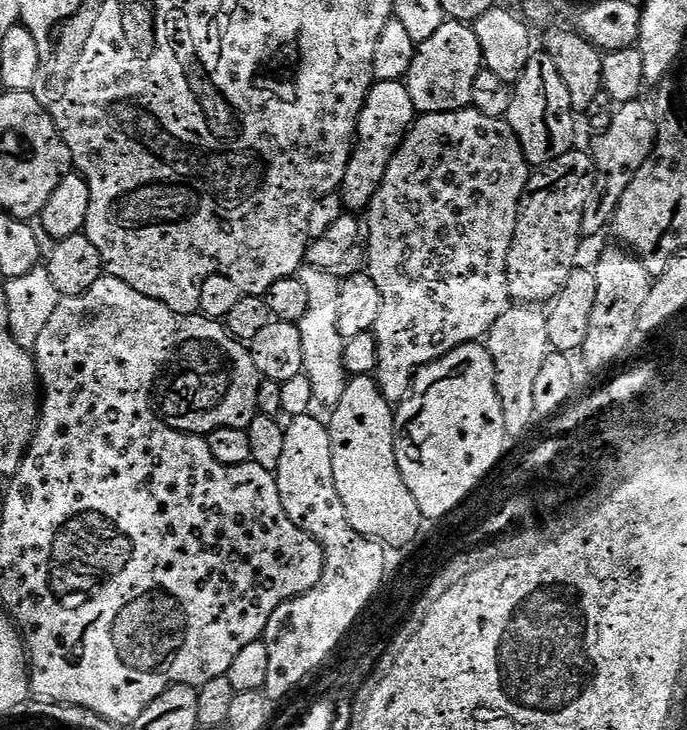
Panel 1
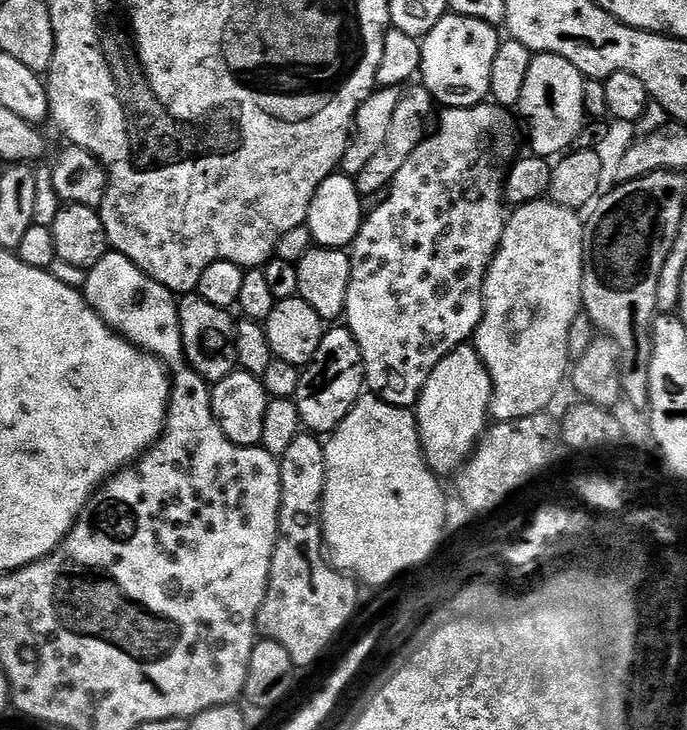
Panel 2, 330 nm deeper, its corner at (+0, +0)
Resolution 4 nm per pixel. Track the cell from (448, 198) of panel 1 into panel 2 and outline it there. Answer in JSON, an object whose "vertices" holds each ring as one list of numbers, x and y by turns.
{"vertices":[[485,102,469,108,441,107,439,112,435,117,435,120,437,119,436,129,433,132,431,129,414,150,414,154,410,154,410,158,406,158,406,166,402,166,402,170,398,170,398,174,392,179,392,183,383,197,385,200,373,212,371,209,365,215,364,223,360,225,360,232,356,235,356,241,350,246,352,273,346,294,343,319,346,321,348,331,355,338,357,346,360,348,361,358,364,360,364,379,367,391,394,406,406,409,411,409,420,399,420,391,426,386,434,366,438,366,438,362,442,362,442,358,449,356,454,349,465,347,475,337,476,328,482,322,484,279,492,264,492,259,495,258,496,252,500,248,506,223,505,177,518,156,516,154,516,132,512,129,513,113,509,109,502,108,495,102]]}

